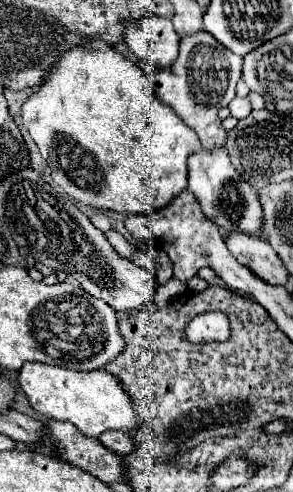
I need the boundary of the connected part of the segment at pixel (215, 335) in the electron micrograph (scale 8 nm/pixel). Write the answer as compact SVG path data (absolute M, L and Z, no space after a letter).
M206 311L202 315L196 315L184 327L182 337L188 339L190 343L210 343L210 341L224 343L230 339L228 317L222 311Z

